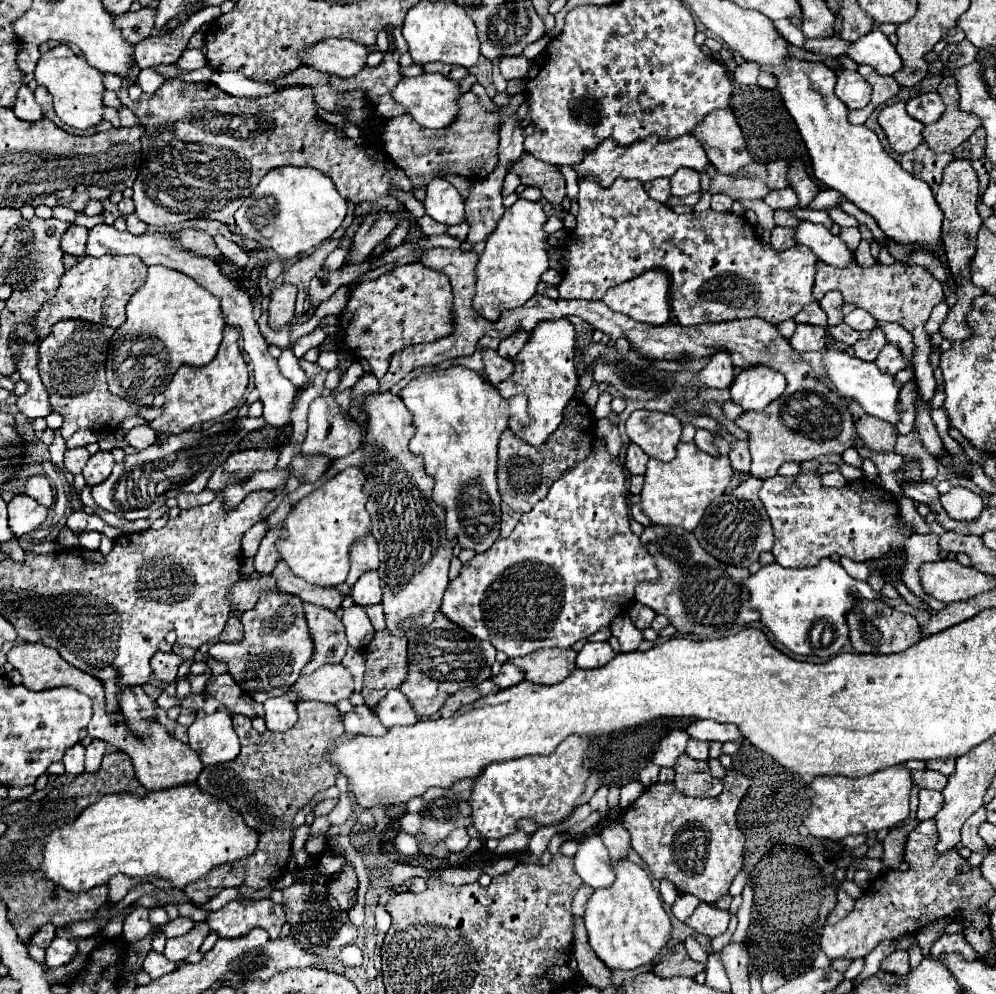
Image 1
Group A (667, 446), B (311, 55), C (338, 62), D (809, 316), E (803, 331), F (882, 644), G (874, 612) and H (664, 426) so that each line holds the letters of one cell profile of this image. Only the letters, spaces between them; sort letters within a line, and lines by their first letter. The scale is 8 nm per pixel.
A H
B C
D
E
F G

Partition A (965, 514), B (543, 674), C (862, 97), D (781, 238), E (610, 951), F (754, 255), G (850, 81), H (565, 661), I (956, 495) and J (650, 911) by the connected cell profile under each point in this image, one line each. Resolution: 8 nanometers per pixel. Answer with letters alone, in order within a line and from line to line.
A I
B H
C G
D
E J
F

